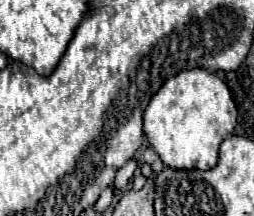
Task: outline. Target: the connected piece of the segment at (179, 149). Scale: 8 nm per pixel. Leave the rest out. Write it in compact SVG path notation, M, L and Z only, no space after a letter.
M187 69L165 81L151 97L143 113L143 131L163 159L173 169L211 169L217 165L221 141L233 134L237 107L231 91L217 75L205 69Z

